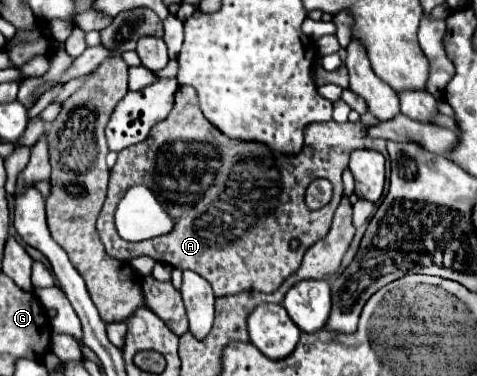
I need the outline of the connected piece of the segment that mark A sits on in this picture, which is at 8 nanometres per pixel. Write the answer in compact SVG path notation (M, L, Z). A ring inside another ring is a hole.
M178 86L174 94L174 108L170 110L168 118L152 126L144 142L128 146L118 154L118 160L110 170L108 194L102 212L98 216L96 230L100 234L106 252L112 258L130 262L136 256L150 256L154 260L170 264L172 268L192 270L210 282L216 296L238 294L244 290L274 292L290 274L298 270L304 252L314 242L318 242L328 234L334 210L342 200L342 170L346 170L348 166L350 152L366 146L364 144L366 130L368 128L362 122L338 124L330 120L330 122L308 124L304 130L304 148L298 154L288 156L288 154L274 152L260 142L232 140L224 136L200 112L196 90L192 90L190 86ZM316 178L330 180L334 196L324 208L308 210L308 206L304 204L304 192L308 184ZM134 184L148 186L156 194L160 204L176 218L176 228L170 234L144 242L126 242L116 234L114 210L122 194L128 190L128 186ZM292 240L300 242L296 250L290 250Z

